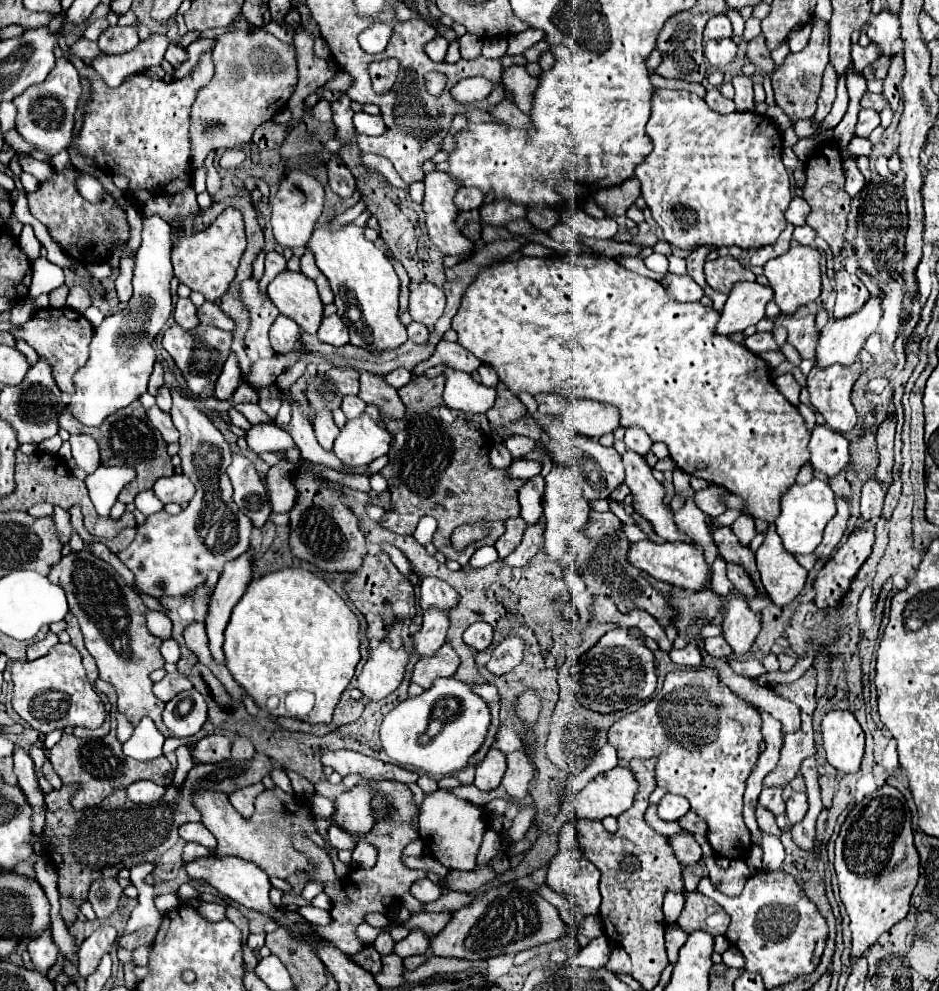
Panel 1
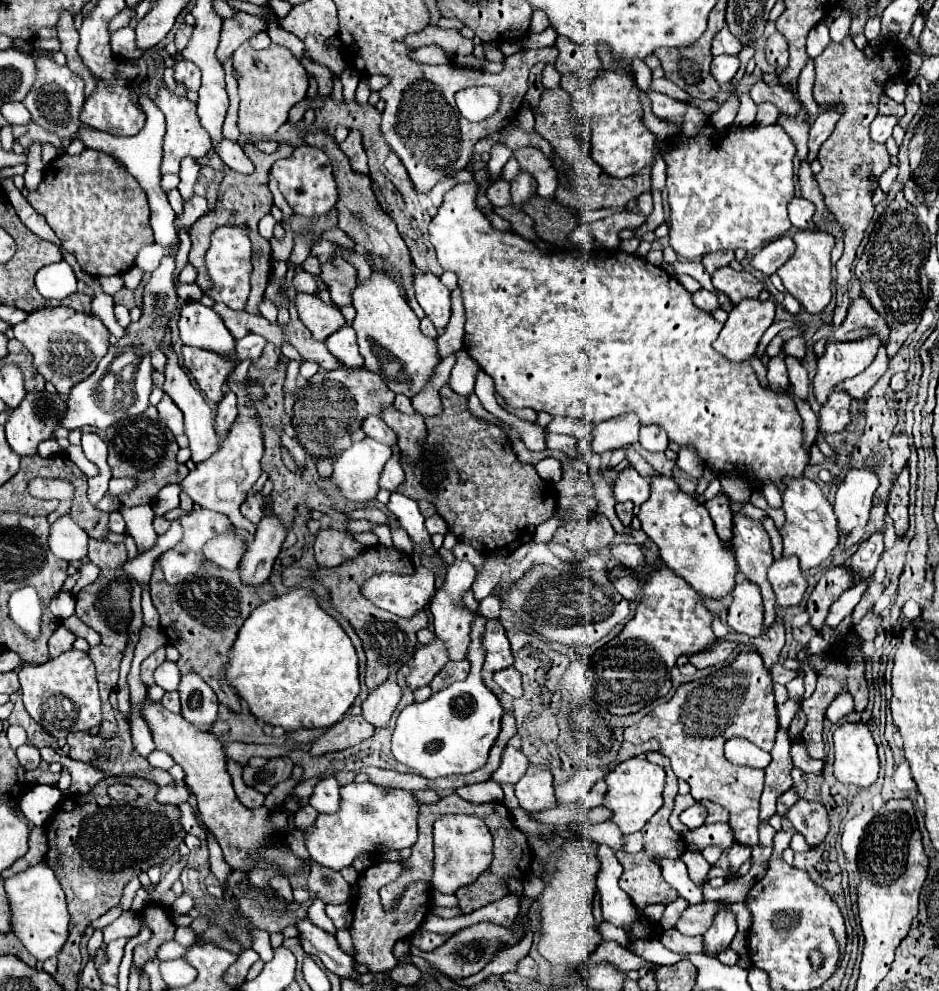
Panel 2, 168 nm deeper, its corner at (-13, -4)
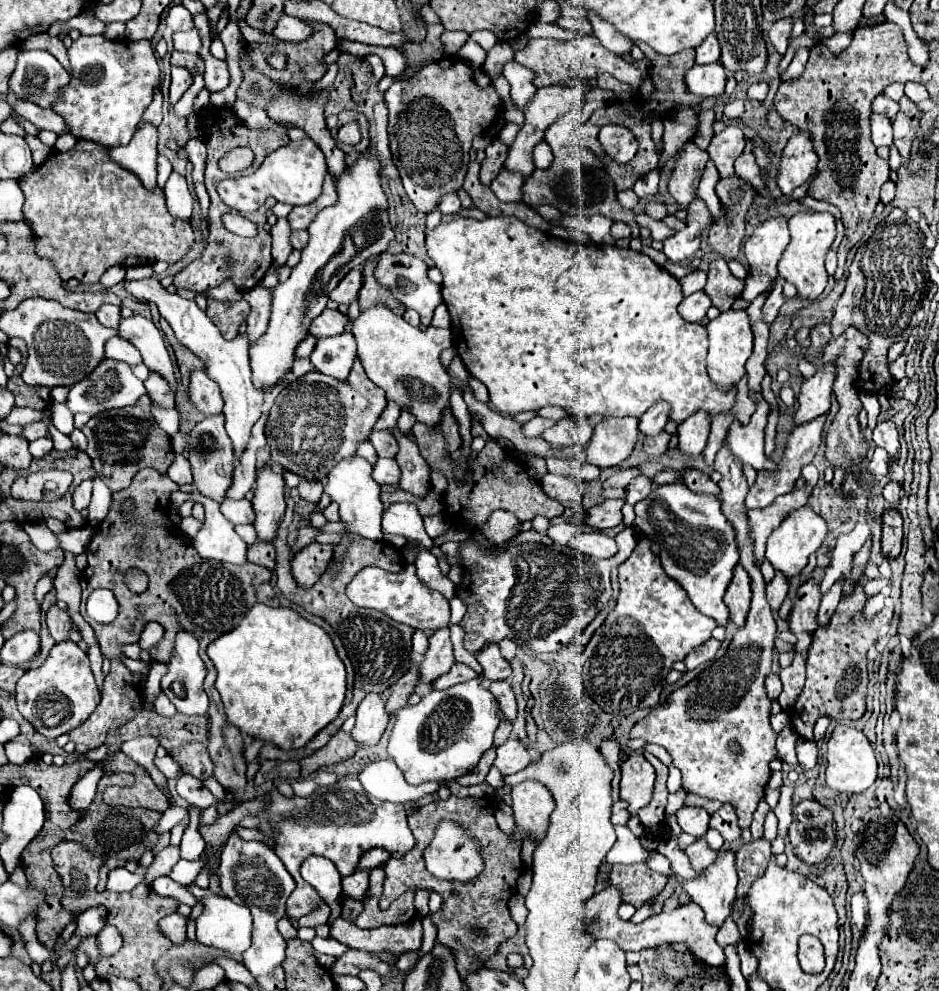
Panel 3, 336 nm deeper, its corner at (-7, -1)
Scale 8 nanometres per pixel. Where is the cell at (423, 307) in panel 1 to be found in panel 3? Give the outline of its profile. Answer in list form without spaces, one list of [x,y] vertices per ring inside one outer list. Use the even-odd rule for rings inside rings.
[[[383,252],[383,254],[379,254],[377,278],[381,278],[381,282],[385,282],[385,286],[389,286],[389,290],[393,292],[393,296],[399,302],[403,302],[407,308],[413,308],[419,312],[423,326],[429,326],[429,322],[433,318],[433,310],[443,302],[443,298],[441,298],[441,286],[437,286],[435,282],[429,280],[427,264],[423,260],[413,258],[409,254],[393,256],[389,252]]]

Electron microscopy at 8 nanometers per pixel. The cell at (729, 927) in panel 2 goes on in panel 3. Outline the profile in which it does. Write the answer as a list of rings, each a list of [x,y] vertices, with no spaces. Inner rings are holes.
[[[719,852],[719,858],[713,866],[707,868],[703,878],[683,880],[678,875],[666,876],[678,881],[683,890],[697,902],[703,912],[705,920],[721,928],[725,918],[731,914],[731,904],[735,900],[737,888],[737,870],[735,870],[735,854],[733,852]]]

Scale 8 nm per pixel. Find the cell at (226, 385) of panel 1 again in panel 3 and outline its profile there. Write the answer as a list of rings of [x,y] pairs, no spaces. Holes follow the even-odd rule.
[[[223,414],[207,416],[199,424],[195,424],[195,428],[189,434],[189,462],[193,470],[195,490],[199,490],[201,494],[217,502],[223,502],[225,492],[231,484],[231,472],[233,472],[233,450],[231,450],[229,436],[223,428],[223,422],[225,422]]]

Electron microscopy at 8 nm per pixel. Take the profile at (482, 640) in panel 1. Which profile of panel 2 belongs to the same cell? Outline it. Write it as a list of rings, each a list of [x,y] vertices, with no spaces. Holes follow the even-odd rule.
[[[497,619],[487,621],[487,631],[485,631],[485,637],[483,637],[483,645],[487,649],[485,665],[483,665],[485,671],[495,673],[495,671],[501,671],[501,669],[507,669],[507,667],[513,665],[509,639],[505,635],[503,625]]]

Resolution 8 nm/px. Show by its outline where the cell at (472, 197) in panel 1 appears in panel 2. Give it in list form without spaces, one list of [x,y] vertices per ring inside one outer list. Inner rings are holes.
[[[499,179],[499,181],[495,181],[495,183],[489,187],[487,197],[491,199],[493,205],[511,205],[511,193],[509,193],[509,189],[511,189],[509,181]]]

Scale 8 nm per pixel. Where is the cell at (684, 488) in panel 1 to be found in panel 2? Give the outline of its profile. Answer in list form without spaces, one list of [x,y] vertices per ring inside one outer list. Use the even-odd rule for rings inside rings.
[[[681,447],[679,449],[679,457],[677,457],[677,465],[689,473],[695,479],[701,479],[703,475],[703,463],[697,457],[697,451],[693,447]]]

